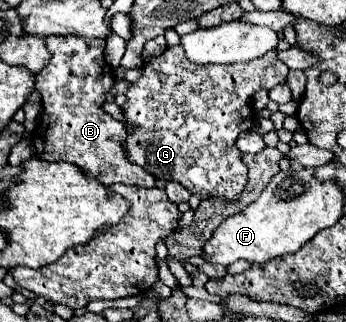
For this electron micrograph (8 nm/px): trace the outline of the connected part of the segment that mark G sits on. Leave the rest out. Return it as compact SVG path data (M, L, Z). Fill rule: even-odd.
M174 45L174 47L168 47L162 55L158 55L156 59L148 61L142 65L142 71L140 71L140 77L138 81L134 81L128 91L126 91L126 103L122 105L122 113L124 113L124 121L126 121L126 141L124 141L124 151L130 159L130 163L136 163L140 167L144 167L150 175L154 175L156 179L160 181L176 181L180 183L182 187L186 187L192 195L200 195L202 199L210 199L210 197L222 197L226 201L236 201L236 197L244 191L246 187L246 173L248 173L248 167L242 163L240 159L240 151L236 147L236 139L240 133L244 131L250 131L252 129L252 119L256 119L254 111L250 109L250 97L252 93L260 91L260 89L270 89L270 87L276 87L280 83L284 83L286 75L288 75L288 67L284 63L280 63L280 59L276 59L276 49L270 51L268 55L260 57L260 59L254 59L254 61L248 61L248 63L236 63L236 65L198 65L198 63L188 63L186 55L184 55L184 49L180 45Z

